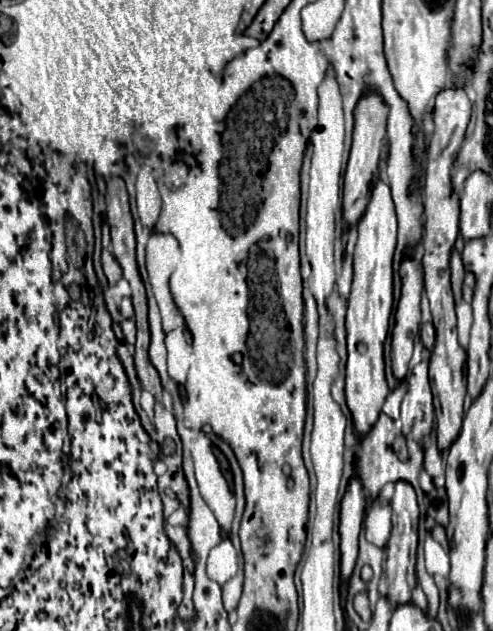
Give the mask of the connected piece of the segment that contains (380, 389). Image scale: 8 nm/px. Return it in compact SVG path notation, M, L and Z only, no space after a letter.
M377 178L363 218L359 220L359 238L353 254L353 282L347 300L347 378L345 396L353 414L355 432L367 434L375 424L381 406L389 394L385 380L385 340L389 334L389 318L393 312L393 254L397 244L397 216L391 188Z

